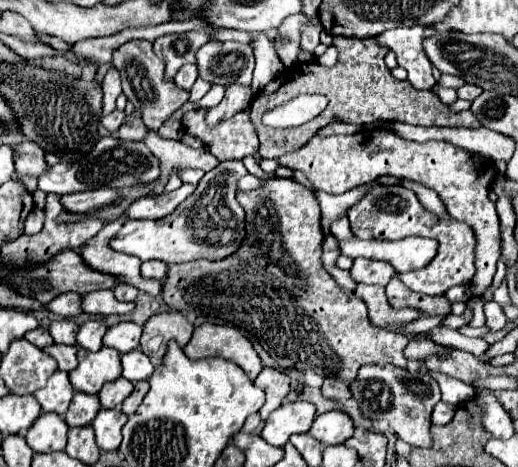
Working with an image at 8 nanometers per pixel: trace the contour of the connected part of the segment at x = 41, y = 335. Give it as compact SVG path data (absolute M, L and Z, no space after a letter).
M35 328L35 330L27 332L27 334L25 334L25 338L27 338L29 342L33 342L35 346L39 346L39 348L45 348L45 346L53 344L51 334L49 334L47 330L43 330L43 328Z

